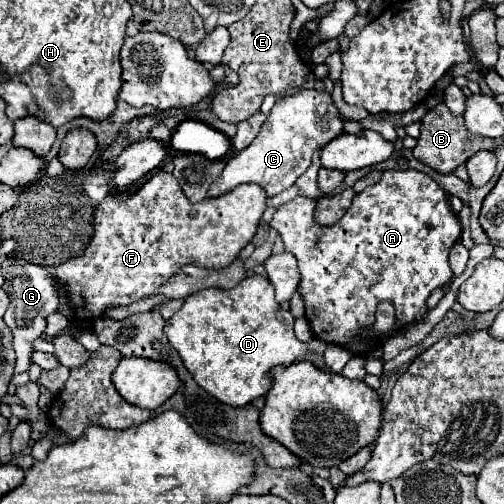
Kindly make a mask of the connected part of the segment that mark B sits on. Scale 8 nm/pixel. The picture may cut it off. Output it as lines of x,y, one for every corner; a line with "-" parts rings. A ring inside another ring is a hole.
441,102
433,110
429,110
425,114
425,118
421,120
421,136
417,140
417,146
413,148
413,156
419,162
431,166
437,172
449,174
457,166
465,164
475,152
479,152
479,150
495,150
495,148
501,146
501,142
503,142
503,138
499,138
499,140
487,140
483,136
475,136
475,134
467,132
467,128
463,124
463,118
453,116
451,110

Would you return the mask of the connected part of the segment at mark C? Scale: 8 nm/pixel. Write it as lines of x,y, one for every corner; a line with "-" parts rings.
301,88
297,94
279,98
255,140
227,162
221,176
211,184
207,196
221,196
239,184
257,184
269,196
287,190
309,168
311,156
343,134
343,124
345,120
327,90

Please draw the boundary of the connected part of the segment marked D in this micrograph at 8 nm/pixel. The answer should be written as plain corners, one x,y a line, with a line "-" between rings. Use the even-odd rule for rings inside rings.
255,274
231,290
205,288
187,296
179,312
167,320
163,332
205,392
211,392
223,404
241,408
269,390
269,370
273,366
295,362
307,352
323,356
327,348
335,346
319,338
299,342
293,334
293,322
291,312
275,302
269,280

